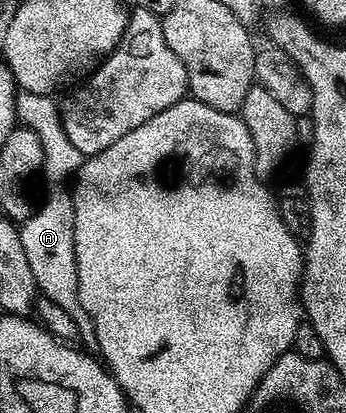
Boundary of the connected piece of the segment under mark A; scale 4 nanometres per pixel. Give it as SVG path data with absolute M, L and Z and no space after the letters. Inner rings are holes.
M19 91L16 98L16 114L18 124L30 128L40 138L40 146L44 146L44 166L42 176L50 185L45 185L44 195L35 207L33 214L21 221L18 233L20 243L24 246L24 254L28 254L28 267L32 270L32 278L36 278L36 286L43 297L51 299L60 306L76 322L78 340L93 341L94 327L88 314L80 306L78 297L78 275L76 274L76 242L74 227L76 226L76 210L71 189L62 183L73 181L84 157L76 146L64 134L60 104L53 95L32 94ZM46 192L46 197L45 196ZM43 199L43 200L42 200Z

